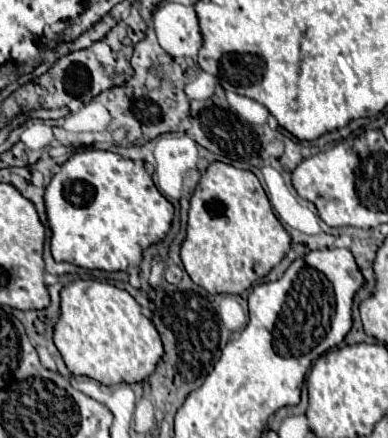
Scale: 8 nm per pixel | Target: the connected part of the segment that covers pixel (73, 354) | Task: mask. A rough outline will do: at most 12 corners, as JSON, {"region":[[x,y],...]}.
{"region":[[115,285],[61,289],[53,331],[67,369],[145,381],[163,355],[153,323]]}

